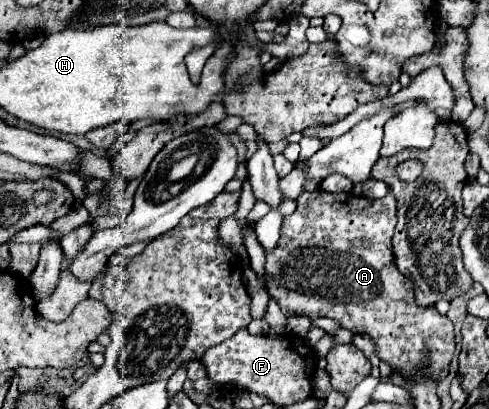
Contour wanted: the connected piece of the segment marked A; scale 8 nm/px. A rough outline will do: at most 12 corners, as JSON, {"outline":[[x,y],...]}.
{"outline":[[302,193],[270,295],[442,381],[454,325],[396,269],[396,199]]}

